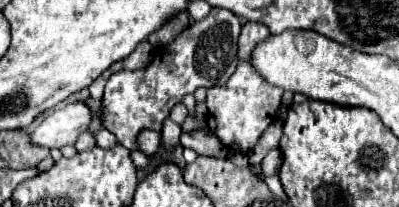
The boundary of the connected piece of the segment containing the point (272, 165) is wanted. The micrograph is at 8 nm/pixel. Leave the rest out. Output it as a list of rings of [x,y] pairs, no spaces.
[[[274,148],[274,150],[270,150],[266,156],[264,156],[264,160],[262,160],[262,172],[266,174],[266,176],[272,176],[272,174],[278,174],[278,170],[280,170],[280,162],[282,162],[282,154],[280,154],[280,150],[278,148]]]

